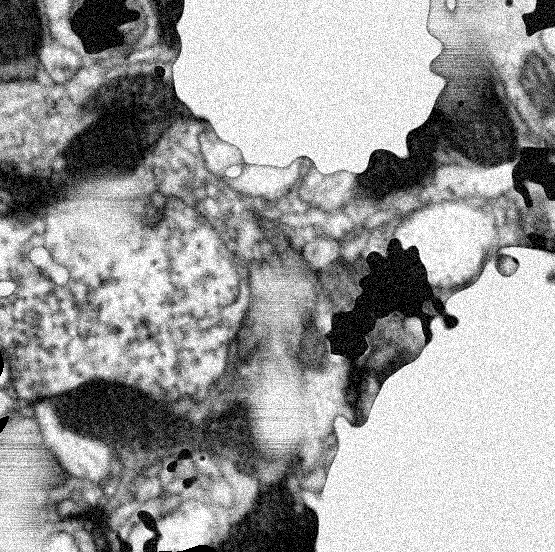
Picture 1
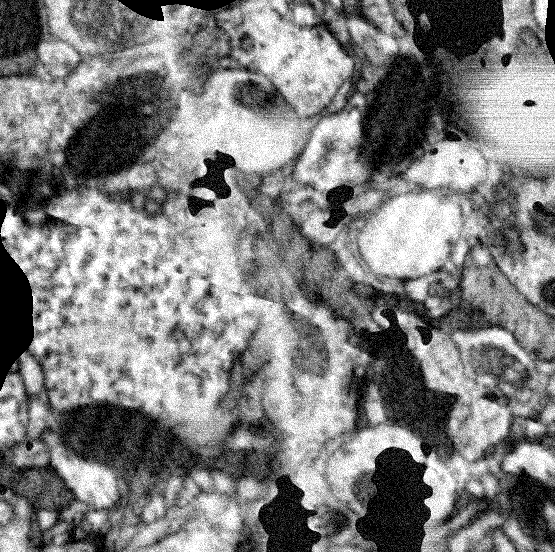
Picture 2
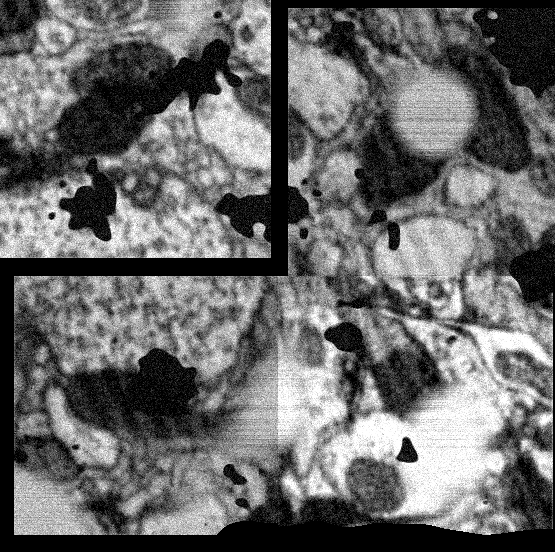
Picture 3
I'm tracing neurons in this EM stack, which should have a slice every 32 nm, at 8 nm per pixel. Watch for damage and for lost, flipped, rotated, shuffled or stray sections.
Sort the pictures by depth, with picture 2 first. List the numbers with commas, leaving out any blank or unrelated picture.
2, 1, 3

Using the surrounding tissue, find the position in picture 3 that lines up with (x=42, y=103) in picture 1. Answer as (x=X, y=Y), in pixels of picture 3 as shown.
(x=35, y=75)

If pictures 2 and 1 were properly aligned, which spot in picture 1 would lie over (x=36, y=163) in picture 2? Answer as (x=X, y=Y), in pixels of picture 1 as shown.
(x=36, y=167)

